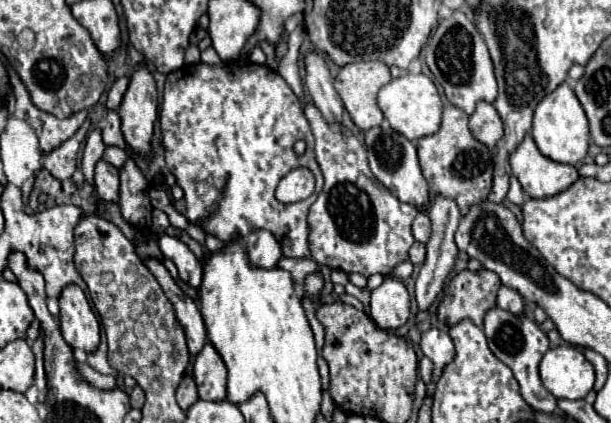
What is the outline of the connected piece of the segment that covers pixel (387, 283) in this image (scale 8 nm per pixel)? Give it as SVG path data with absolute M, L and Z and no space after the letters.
M385 279L371 295L371 321L379 329L399 329L407 323L409 293L401 281Z

